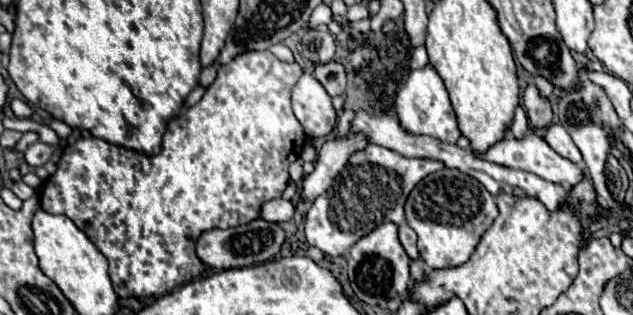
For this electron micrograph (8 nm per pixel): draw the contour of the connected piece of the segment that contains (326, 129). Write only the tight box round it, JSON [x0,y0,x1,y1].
[292,73,336,137]

